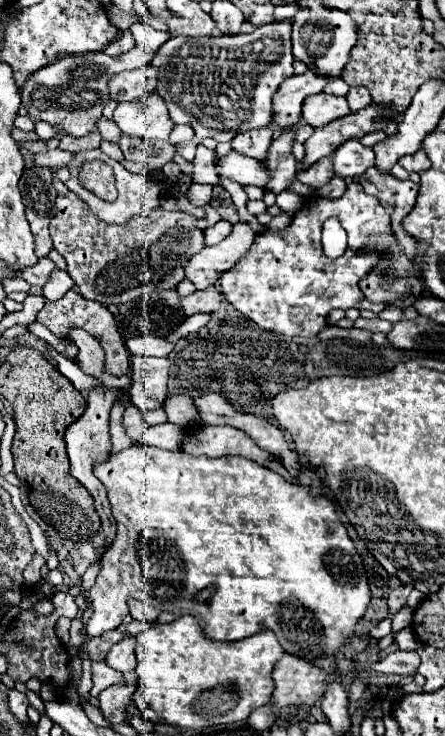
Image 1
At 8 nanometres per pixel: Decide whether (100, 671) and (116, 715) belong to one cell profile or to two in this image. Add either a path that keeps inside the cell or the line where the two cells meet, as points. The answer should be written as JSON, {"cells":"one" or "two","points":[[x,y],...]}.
{"cells":"two","points":[[98,697],[102,690],[105,690],[110,686],[115,686],[116,684],[123,683],[123,681],[127,679]]}

